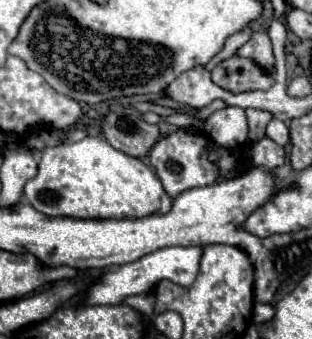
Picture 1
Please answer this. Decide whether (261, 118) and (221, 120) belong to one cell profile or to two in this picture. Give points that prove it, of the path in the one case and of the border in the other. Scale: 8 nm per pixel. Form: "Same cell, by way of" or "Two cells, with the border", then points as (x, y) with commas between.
Two cells, with the border (245, 110), (247, 122), (249, 125), (247, 142)

